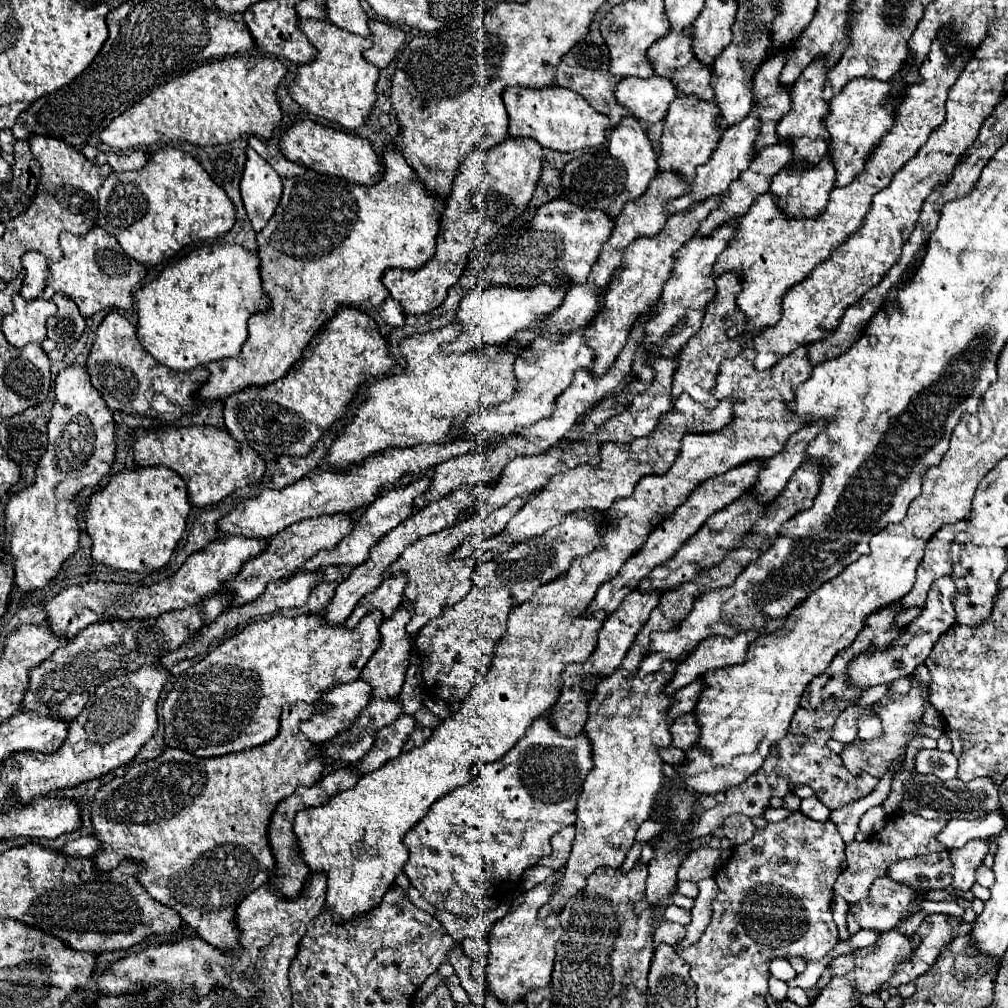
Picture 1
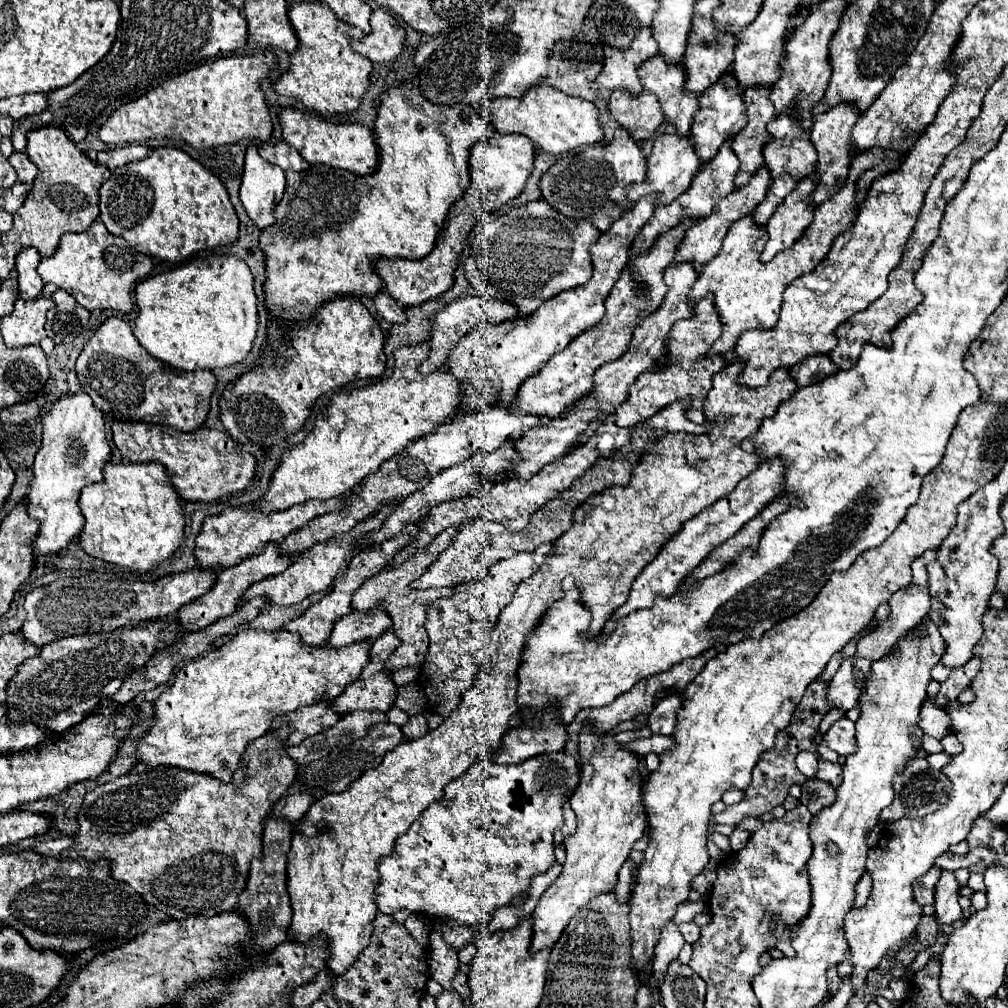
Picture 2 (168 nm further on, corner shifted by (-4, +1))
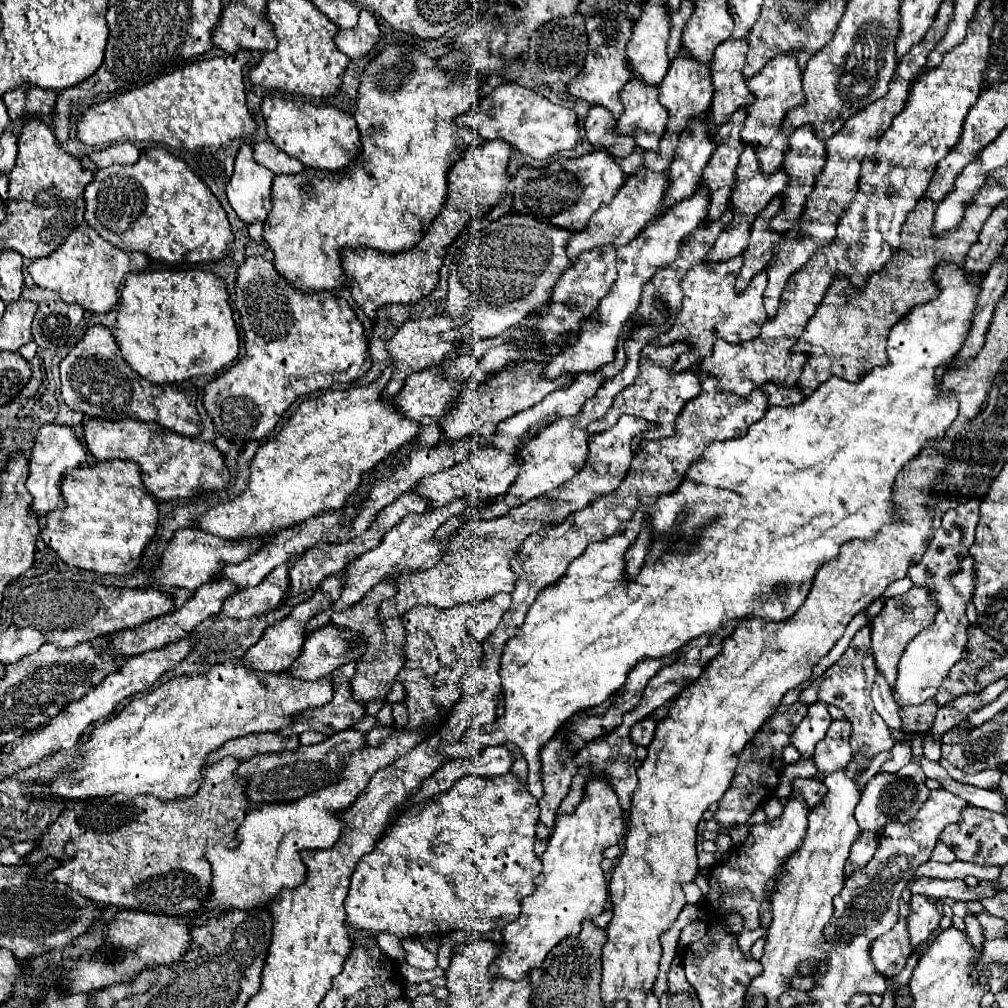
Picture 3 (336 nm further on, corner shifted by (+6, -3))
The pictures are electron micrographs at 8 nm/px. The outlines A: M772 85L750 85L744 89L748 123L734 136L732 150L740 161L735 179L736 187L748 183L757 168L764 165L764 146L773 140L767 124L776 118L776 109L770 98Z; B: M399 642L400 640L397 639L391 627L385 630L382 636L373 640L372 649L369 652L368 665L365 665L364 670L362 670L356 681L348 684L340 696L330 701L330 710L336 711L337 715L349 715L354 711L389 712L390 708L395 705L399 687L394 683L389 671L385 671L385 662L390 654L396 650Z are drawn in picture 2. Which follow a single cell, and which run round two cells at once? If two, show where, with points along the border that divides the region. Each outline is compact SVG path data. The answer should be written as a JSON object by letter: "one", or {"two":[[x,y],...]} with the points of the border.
{"A":"one","B":"one"}

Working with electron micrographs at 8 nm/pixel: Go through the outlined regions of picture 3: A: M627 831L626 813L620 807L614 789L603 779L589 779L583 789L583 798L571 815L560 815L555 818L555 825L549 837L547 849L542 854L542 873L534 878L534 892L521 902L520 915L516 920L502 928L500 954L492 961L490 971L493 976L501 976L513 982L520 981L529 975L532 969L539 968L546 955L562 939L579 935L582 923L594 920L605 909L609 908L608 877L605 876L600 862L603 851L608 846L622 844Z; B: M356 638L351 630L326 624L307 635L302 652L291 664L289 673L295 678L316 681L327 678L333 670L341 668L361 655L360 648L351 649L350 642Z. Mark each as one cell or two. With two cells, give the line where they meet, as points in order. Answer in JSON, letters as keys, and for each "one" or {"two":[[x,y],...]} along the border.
{"A":"one","B":"one"}

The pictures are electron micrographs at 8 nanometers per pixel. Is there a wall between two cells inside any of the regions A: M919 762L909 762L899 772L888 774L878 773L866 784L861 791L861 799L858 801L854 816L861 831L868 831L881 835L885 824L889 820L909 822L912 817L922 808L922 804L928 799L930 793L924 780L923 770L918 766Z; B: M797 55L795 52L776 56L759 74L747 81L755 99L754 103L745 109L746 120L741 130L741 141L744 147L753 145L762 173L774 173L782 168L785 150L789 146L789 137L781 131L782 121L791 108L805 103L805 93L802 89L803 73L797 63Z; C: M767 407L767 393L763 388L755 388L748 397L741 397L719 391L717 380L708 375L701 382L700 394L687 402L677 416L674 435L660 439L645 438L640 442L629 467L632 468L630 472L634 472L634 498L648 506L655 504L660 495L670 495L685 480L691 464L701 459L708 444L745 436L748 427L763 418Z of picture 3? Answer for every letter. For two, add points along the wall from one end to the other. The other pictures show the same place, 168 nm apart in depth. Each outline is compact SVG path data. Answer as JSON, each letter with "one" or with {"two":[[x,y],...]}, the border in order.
{"A":"one","B":"one","C":"one"}

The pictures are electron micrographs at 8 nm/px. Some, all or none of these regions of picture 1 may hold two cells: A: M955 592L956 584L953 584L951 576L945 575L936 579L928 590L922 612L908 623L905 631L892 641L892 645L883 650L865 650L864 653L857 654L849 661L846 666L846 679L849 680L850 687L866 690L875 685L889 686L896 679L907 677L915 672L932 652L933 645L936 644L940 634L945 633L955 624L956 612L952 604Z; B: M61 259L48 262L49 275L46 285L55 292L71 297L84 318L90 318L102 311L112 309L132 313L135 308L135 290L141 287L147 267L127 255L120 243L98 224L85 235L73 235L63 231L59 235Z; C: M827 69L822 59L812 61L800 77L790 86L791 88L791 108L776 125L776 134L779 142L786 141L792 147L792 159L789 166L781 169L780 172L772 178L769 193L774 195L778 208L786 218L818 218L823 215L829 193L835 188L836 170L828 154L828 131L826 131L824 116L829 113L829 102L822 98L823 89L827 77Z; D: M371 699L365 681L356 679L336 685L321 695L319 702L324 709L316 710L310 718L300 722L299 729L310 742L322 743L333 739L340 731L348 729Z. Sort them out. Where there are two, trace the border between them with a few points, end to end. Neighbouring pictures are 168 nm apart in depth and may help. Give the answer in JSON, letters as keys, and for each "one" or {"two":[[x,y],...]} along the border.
{"A":"one","B":"one","C":{"two":[[826,153],[816,164],[811,166],[789,166]]},"D":"one"}

